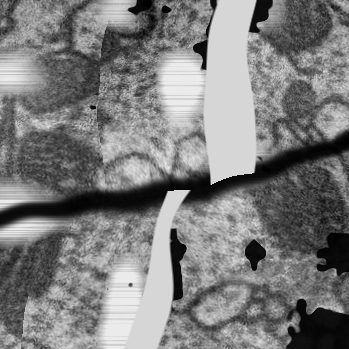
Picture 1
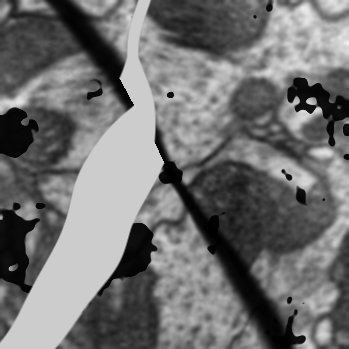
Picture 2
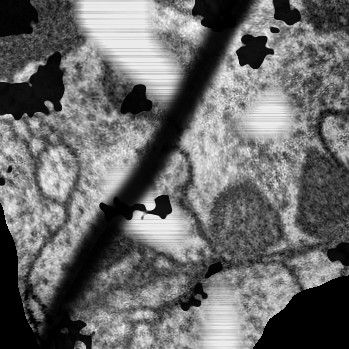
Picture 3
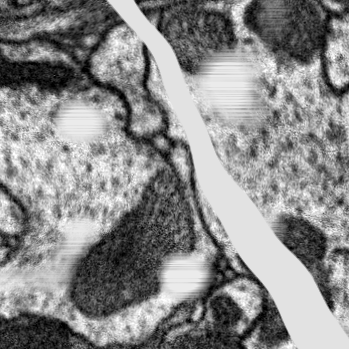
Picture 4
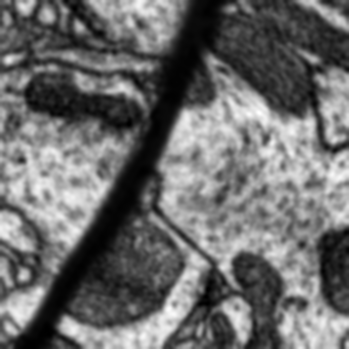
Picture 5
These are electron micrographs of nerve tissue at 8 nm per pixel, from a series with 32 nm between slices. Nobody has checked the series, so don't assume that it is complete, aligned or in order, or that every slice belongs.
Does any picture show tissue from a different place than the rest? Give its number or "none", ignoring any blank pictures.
none

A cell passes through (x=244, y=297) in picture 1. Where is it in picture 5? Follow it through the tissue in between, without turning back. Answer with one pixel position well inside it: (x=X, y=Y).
(x=6, y=224)

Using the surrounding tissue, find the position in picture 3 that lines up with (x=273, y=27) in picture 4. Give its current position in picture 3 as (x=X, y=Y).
(x=312, y=203)

